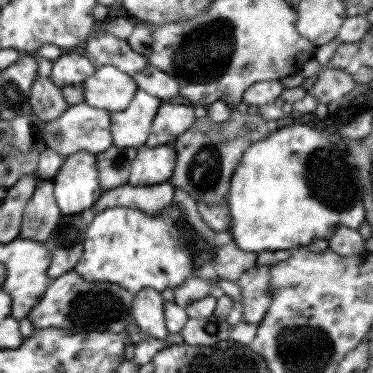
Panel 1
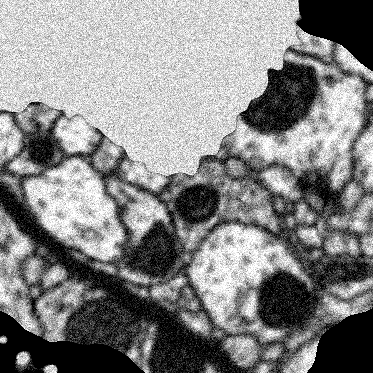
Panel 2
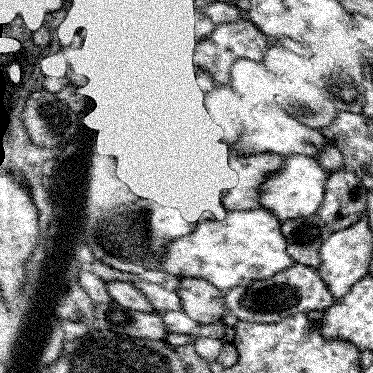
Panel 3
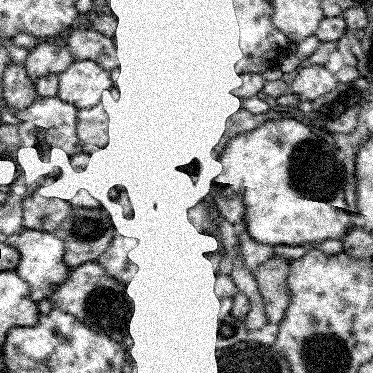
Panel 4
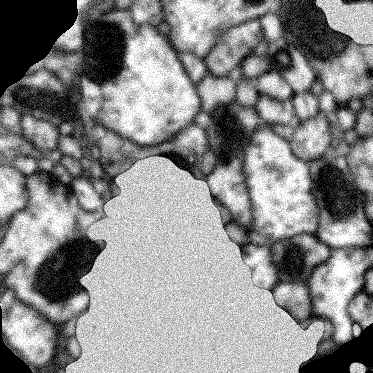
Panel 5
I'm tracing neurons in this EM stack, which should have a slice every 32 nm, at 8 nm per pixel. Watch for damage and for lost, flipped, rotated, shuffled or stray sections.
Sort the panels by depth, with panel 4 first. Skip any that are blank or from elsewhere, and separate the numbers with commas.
4, 1, 5, 2, 3

